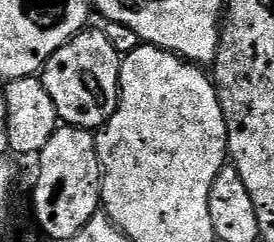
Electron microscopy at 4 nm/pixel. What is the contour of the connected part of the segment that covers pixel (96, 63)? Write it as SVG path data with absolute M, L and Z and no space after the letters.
M87 29L74 35L46 62L40 72L44 89L58 110L59 120L71 127L100 129L118 107L118 78L122 60L105 30Z

